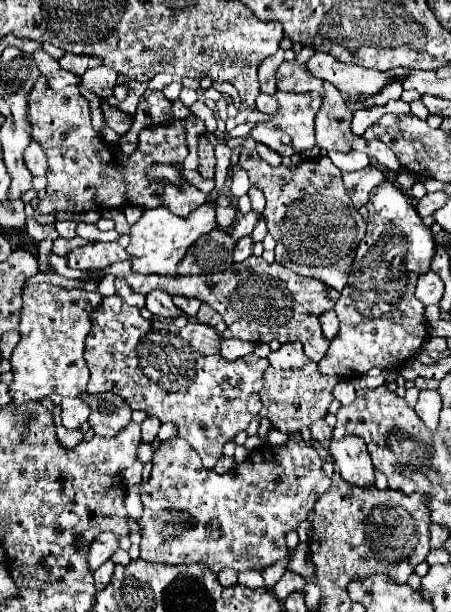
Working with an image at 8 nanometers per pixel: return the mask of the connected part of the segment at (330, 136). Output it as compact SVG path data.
M325 86L323 106L317 114L315 126L317 126L317 146L323 150L339 150L349 152L353 150L367 150L369 142L363 138L355 138L349 130L351 124L351 110L333 86Z

